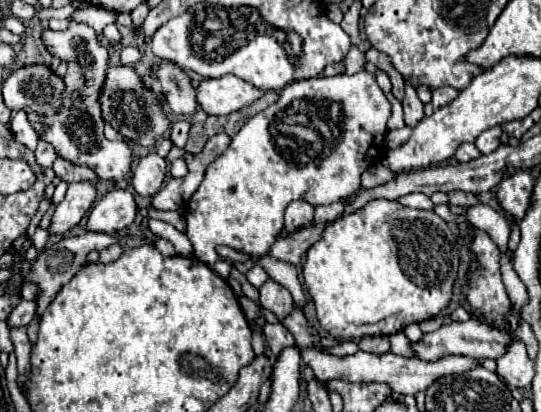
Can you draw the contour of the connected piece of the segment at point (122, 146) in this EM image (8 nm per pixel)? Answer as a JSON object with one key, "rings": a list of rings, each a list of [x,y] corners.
{"rings":[[[71,20],[71,26],[63,32],[45,30],[43,44],[47,50],[69,62],[69,70],[65,74],[65,98],[61,112],[49,118],[49,130],[45,130],[45,140],[53,144],[61,158],[91,168],[101,180],[123,180],[131,170],[131,148],[125,140],[109,142],[103,136],[101,110],[97,110],[97,94],[101,92],[101,82],[105,80],[105,70],[109,66],[107,56],[109,50],[97,40],[97,34],[87,24],[77,24]]]}

